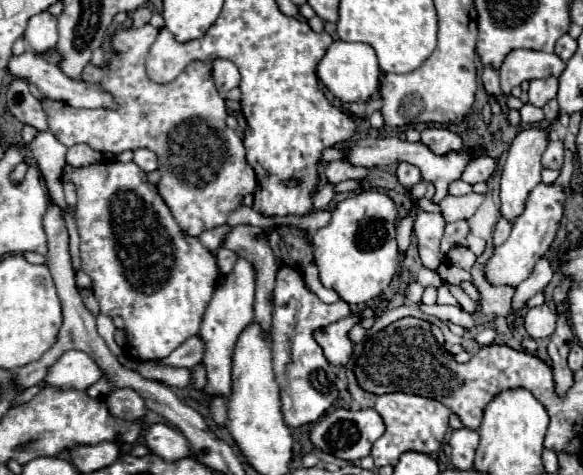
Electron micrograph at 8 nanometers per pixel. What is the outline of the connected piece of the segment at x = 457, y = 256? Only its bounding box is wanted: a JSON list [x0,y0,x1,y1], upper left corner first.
[448,246,476,270]

